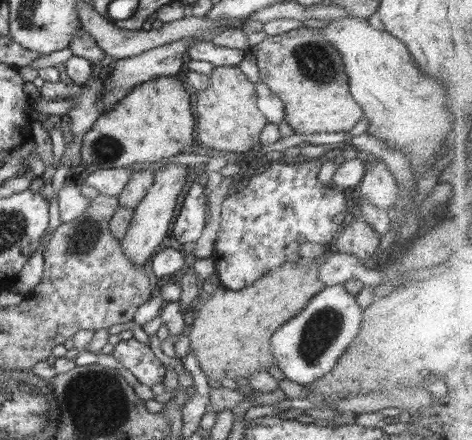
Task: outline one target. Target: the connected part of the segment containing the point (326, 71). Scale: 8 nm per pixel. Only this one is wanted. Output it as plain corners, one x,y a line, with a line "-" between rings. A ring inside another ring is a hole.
299,28
282,34
267,36
260,43
249,47
248,51
257,60
259,81
268,87
284,102
284,119
299,133
340,133
350,131
364,116
364,110
349,92
345,66
338,49
324,39
322,31
316,28

